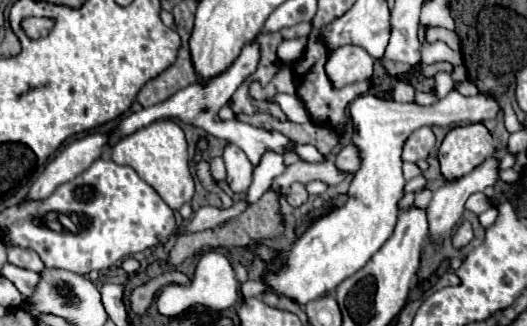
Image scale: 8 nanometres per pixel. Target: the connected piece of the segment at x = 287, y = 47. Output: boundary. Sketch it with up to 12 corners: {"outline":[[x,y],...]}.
{"outline":[[290,39],[278,47],[278,59],[292,63],[302,55],[306,39]]}

